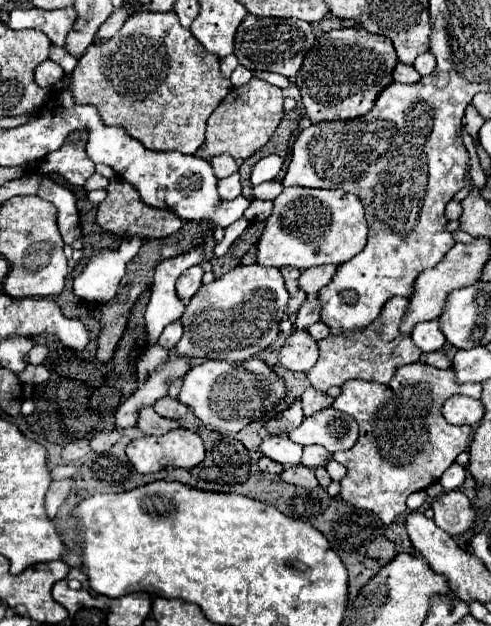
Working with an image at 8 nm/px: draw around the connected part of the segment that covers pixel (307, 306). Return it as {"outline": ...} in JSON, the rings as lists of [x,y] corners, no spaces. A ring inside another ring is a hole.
{"outline":[[[306,298],[306,302],[300,306],[298,316],[296,316],[296,328],[304,330],[308,326],[312,326],[314,322],[320,320],[322,314],[322,304],[318,298]]]}

